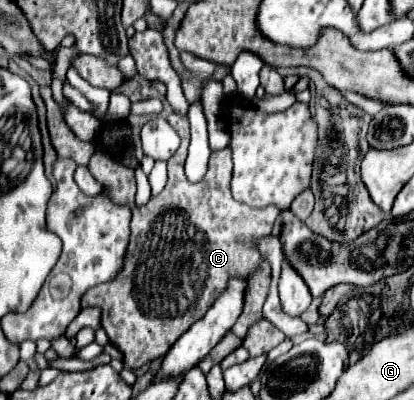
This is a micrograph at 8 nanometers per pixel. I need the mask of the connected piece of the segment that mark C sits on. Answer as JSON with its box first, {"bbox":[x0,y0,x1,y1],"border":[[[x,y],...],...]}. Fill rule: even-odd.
{"bbox":[82,115,278,369],"border":[[[170,115],[172,127],[178,131],[182,143],[168,159],[168,183],[164,191],[142,207],[134,203],[134,169],[118,163],[104,151],[96,151],[88,163],[92,177],[102,185],[104,197],[112,203],[132,209],[132,235],[124,257],[122,271],[108,283],[96,285],[82,295],[82,305],[102,309],[102,329],[122,355],[130,369],[154,361],[174,345],[174,341],[190,329],[190,325],[206,315],[212,303],[228,287],[228,281],[238,277],[250,281],[260,269],[262,257],[256,249],[246,245],[246,239],[268,235],[278,217],[276,207],[254,211],[234,201],[230,193],[232,159],[230,149],[214,151],[210,159],[210,173],[202,183],[188,183],[182,163],[190,141],[188,119]]]}

